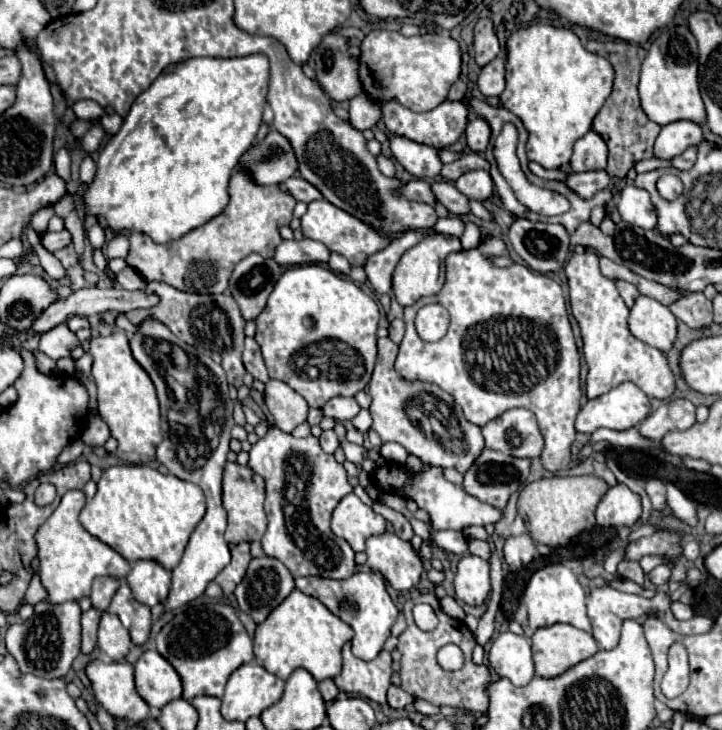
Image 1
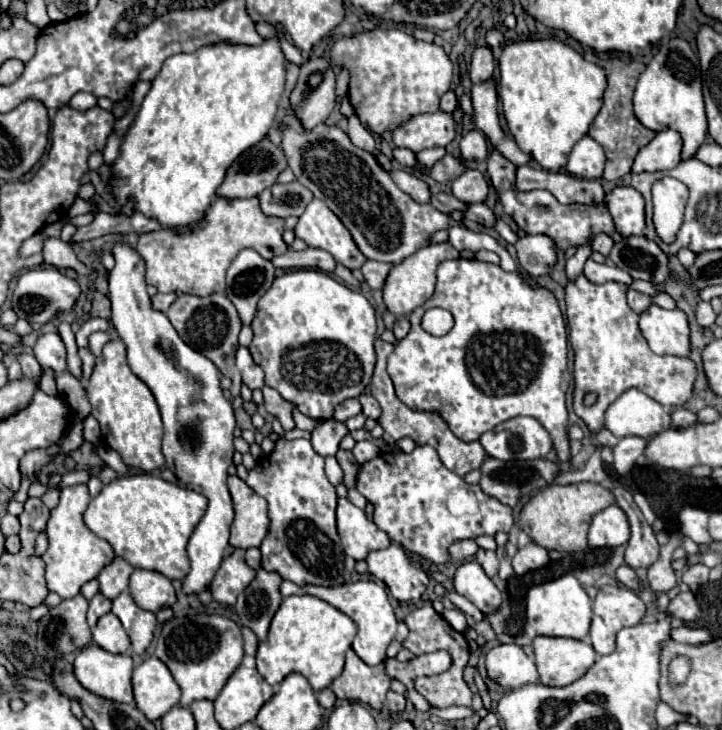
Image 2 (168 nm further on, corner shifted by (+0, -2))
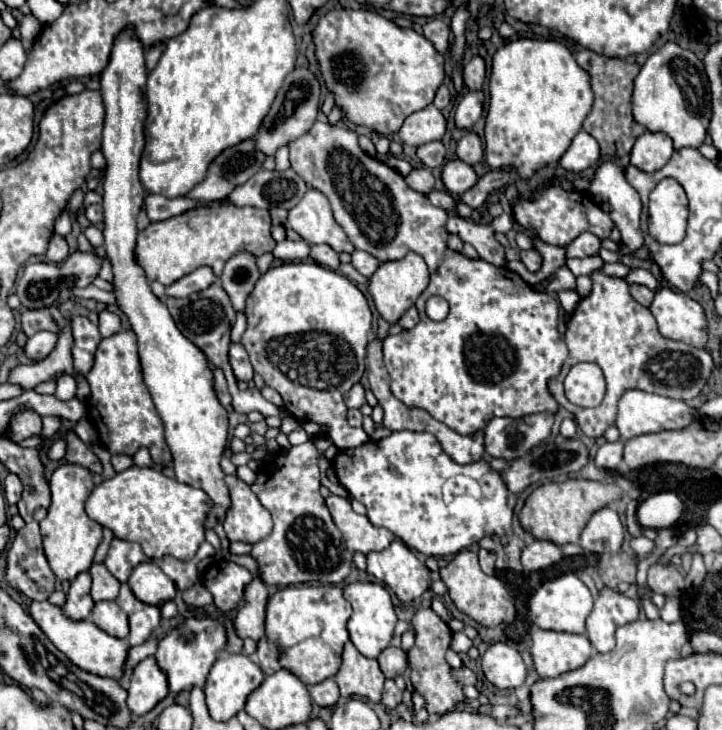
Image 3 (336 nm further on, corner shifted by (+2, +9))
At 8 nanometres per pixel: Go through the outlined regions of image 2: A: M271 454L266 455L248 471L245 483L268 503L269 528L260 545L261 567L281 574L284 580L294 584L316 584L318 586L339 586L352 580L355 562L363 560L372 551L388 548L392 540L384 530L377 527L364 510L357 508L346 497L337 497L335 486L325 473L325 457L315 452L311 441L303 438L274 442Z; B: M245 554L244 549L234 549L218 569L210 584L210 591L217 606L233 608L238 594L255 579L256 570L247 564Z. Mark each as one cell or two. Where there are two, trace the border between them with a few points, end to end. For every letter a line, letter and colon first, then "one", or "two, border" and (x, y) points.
A: two, border (338, 499), (335, 508), (336, 532), (342, 549), (356, 560)
B: one

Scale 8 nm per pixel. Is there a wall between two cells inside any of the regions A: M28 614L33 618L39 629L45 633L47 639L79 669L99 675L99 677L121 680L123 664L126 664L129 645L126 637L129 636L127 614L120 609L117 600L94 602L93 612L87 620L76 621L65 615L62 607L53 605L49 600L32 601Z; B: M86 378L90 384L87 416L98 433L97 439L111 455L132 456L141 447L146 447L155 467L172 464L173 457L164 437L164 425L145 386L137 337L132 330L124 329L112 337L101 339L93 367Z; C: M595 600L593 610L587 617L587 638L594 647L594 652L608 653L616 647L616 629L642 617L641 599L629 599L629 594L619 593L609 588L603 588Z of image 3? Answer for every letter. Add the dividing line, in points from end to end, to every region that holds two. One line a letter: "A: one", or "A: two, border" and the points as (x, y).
A: two, border (89, 620), (107, 633), (125, 639)
B: one
C: one

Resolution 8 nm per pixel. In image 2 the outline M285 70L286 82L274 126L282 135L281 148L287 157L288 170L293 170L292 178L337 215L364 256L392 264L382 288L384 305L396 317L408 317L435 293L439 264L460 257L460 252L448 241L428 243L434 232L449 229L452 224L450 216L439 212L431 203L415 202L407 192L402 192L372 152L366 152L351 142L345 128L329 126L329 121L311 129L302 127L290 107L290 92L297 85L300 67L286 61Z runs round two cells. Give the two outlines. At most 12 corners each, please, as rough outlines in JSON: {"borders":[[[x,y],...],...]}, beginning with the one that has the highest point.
{"borders":[[[290,107],[274,126],[292,178],[337,215],[369,260],[399,264],[449,229],[372,152]],[[450,242],[394,264],[382,288],[387,311],[408,317],[435,293],[437,267],[460,257]]]}

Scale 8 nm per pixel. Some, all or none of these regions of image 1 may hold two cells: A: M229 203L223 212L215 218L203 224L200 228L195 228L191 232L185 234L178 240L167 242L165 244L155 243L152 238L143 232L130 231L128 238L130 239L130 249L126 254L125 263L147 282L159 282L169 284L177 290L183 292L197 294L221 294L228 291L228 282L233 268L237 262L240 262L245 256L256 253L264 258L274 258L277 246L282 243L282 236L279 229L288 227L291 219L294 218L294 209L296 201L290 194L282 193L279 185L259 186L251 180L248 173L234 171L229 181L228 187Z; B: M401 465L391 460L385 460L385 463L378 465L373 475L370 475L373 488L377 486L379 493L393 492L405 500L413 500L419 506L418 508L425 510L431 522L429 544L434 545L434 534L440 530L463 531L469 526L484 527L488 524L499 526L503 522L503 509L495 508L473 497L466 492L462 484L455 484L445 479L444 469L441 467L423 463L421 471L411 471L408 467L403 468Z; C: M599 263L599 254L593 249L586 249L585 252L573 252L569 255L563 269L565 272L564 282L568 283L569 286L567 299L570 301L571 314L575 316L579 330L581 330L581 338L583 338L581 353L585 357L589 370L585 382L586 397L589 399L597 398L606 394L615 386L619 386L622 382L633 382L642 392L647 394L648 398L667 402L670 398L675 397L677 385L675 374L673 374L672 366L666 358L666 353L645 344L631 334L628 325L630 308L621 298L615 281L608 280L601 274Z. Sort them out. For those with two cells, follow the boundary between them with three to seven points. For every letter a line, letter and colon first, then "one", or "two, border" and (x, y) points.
A: one
B: one
C: one

